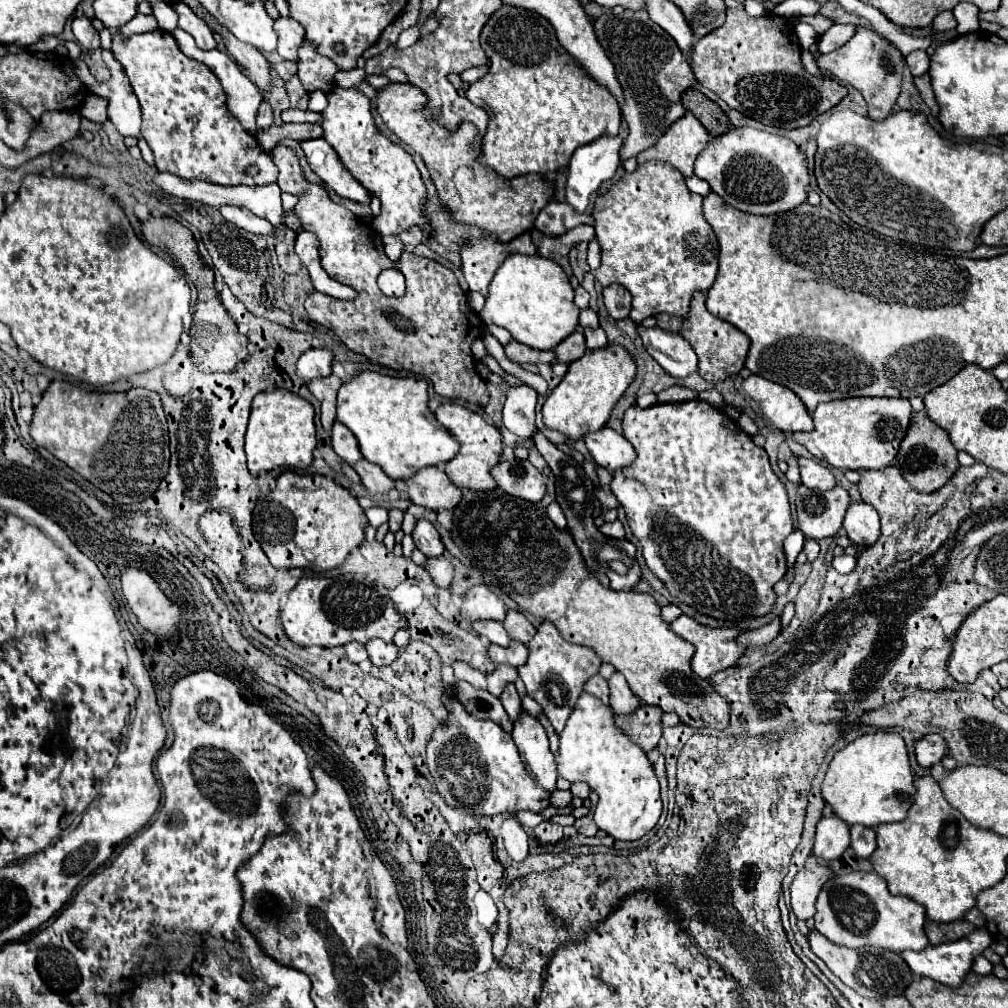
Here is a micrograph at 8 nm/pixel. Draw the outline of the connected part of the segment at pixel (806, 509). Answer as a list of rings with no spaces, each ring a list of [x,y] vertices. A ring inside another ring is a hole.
[[[800,486],[796,496],[798,528],[812,540],[834,536],[842,528],[848,504],[850,494],[842,486],[834,486],[832,490],[810,490]]]

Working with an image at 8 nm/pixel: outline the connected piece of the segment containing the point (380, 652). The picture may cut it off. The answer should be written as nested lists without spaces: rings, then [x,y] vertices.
[[[372,638],[370,642],[366,642],[366,652],[374,666],[386,666],[386,664],[394,662],[398,656],[398,648],[394,644],[386,644],[378,638]]]

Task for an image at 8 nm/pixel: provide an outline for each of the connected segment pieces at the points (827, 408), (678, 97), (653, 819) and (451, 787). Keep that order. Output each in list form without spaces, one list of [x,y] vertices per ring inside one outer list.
[[[844,398],[820,402],[812,414],[814,430],[792,434],[814,458],[834,468],[846,470],[882,470],[898,454],[912,418],[912,406],[902,398]]]
[[[624,10],[622,14],[606,12],[594,20],[594,30],[624,88],[626,104],[622,106],[622,112],[630,132],[620,148],[620,158],[628,160],[654,146],[668,126],[686,114],[686,108],[682,106],[682,92],[692,88],[696,78],[692,74],[690,60],[678,50],[674,38],[654,24],[646,10]]]
[[[582,692],[564,732],[556,756],[558,776],[568,782],[586,782],[598,792],[600,802],[594,810],[596,826],[616,840],[638,840],[658,822],[662,812],[660,786],[652,764],[640,746],[630,742],[616,726],[610,706],[598,702],[592,694]]]
[[[450,698],[450,722],[436,728],[428,742],[428,768],[434,776],[440,796],[452,808],[466,808],[472,814],[502,814],[502,812],[540,812],[548,808],[550,794],[530,782],[518,748],[510,734],[490,720],[476,720],[458,702]]]

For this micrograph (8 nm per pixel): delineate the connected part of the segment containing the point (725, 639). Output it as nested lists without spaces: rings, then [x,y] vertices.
[[[682,614],[670,622],[670,630],[696,648],[692,670],[700,678],[708,678],[714,672],[734,666],[744,652],[736,644],[736,636],[740,634],[738,628],[708,628]]]

